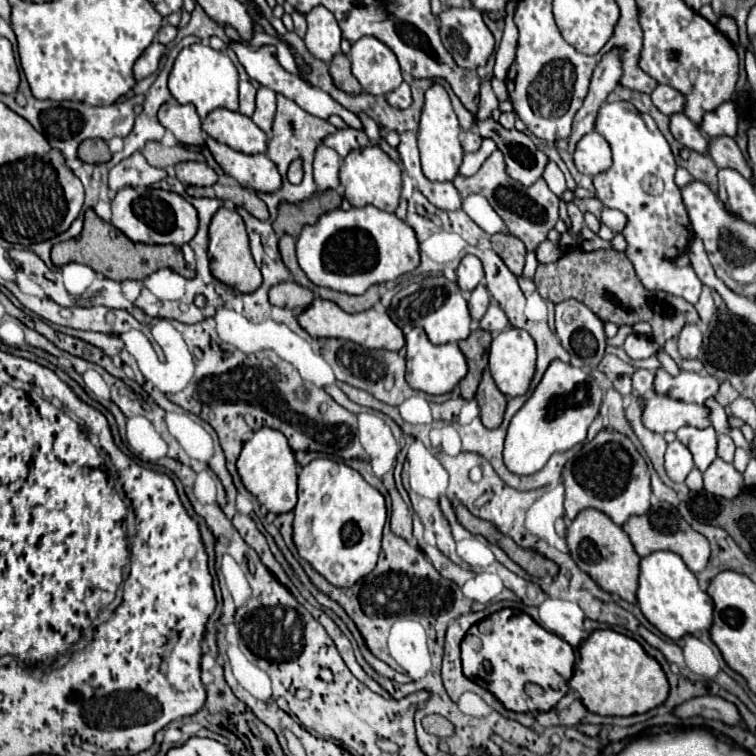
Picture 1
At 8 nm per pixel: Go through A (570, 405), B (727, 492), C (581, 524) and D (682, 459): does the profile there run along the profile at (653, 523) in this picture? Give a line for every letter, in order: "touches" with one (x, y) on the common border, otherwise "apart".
A: apart
B: apart
C: touches (630, 541)
D: apart

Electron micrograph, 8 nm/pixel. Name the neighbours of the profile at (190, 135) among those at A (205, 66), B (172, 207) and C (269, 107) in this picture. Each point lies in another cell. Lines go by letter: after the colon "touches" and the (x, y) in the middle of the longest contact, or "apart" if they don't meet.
A: touches (191, 104)
B: apart
C: apart

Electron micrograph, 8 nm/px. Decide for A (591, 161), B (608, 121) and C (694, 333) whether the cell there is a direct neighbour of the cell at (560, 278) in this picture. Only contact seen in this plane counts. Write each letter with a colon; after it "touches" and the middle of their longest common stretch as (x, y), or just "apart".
A: apart
B: touches (650, 291)
C: touches (684, 326)

